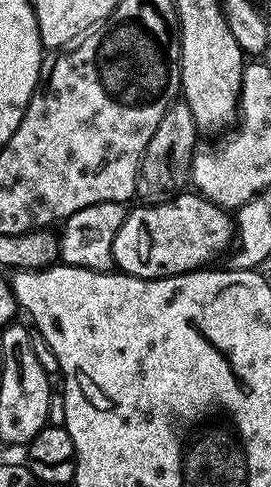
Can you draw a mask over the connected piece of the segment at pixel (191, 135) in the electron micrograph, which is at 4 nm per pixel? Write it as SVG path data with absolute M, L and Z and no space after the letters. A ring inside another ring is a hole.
M182 99L173 100L162 115L157 131L154 131L152 138L149 139L148 147L139 163L139 178L135 191L140 198L143 196L144 202L168 200L176 196L188 184L191 157L200 140L198 137L201 137L201 130L195 125L193 111Z

